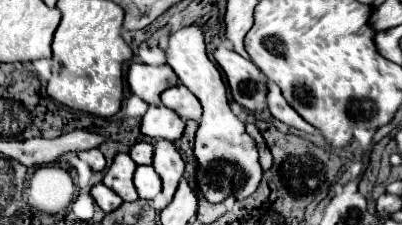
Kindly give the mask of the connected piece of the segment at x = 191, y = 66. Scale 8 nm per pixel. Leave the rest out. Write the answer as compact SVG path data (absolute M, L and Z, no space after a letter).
M192 23L172 33L168 37L168 45L164 53L166 53L166 63L174 69L180 83L184 83L198 97L204 109L194 141L194 155L200 165L196 179L202 195L210 203L220 203L232 193L238 199L246 199L256 191L262 177L262 167L258 163L256 143L244 131L244 123L232 113L226 99L226 85L222 81L222 75L218 67L208 59L202 23Z

